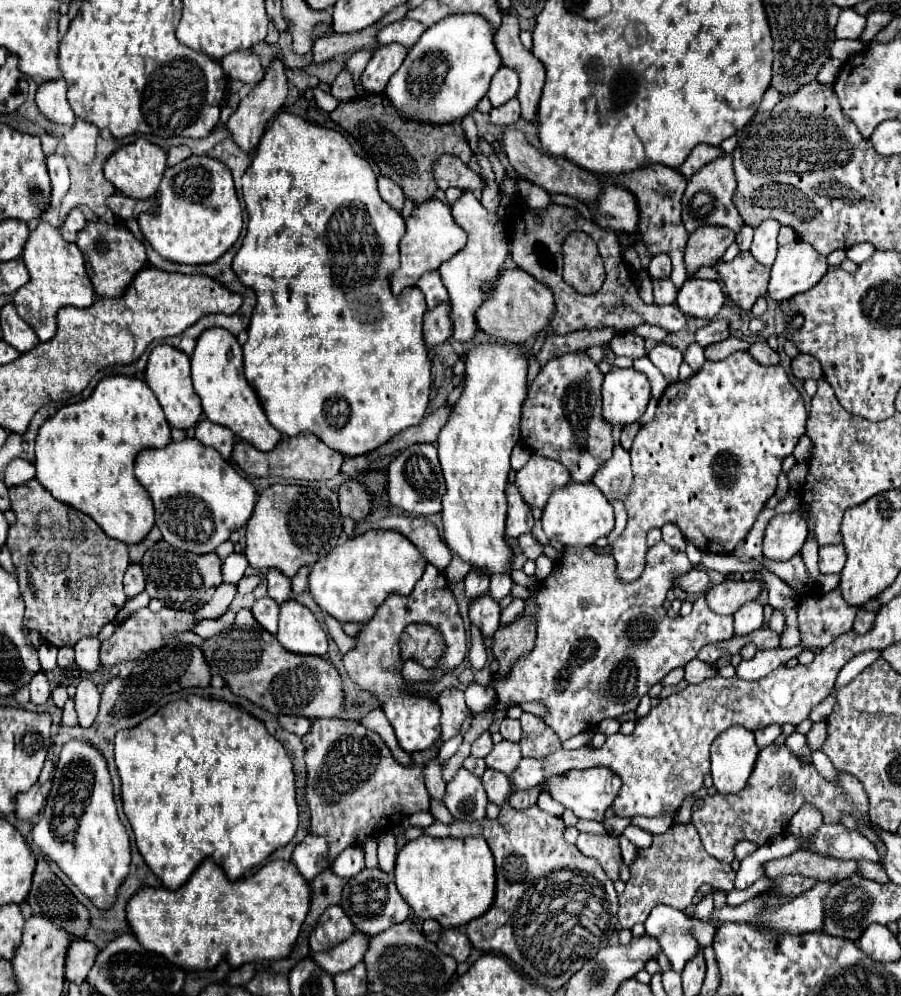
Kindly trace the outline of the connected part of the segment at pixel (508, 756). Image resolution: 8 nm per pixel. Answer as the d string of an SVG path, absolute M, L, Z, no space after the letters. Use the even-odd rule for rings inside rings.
M501 741L493 747L493 751L485 757L487 767L505 773L507 777L511 777L521 761L521 747L519 743L511 743L511 741Z

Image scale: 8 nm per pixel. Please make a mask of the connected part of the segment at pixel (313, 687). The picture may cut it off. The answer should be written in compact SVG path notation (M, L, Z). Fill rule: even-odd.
M241 609L229 631L211 637L201 647L211 671L225 677L235 695L243 695L273 715L301 715L333 719L345 713L345 693L335 665L319 655L299 655L283 649L275 635L265 631L249 609Z

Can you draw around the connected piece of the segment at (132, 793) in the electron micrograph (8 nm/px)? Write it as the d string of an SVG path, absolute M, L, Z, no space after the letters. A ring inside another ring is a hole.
M189 695L187 699L171 701L163 709L159 709L155 715L143 719L139 725L131 729L121 729L115 737L115 763L121 775L121 799L123 799L123 811L131 823L131 829L135 833L135 841L139 847L139 853L143 855L145 863L151 867L151 871L163 881L167 889L179 889L195 871L195 867L205 859L213 857L213 861L225 871L229 879L239 879L247 869L253 869L261 865L275 849L285 847L297 831L297 803L295 803L295 785L293 785L293 767L291 757L285 751L285 747L269 735L263 721L249 715L247 711L221 701L221 699L205 699L199 695Z

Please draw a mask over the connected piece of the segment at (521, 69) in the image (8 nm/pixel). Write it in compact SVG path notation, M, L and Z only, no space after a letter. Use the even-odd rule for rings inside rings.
M503 13L503 23L497 29L493 43L503 65L513 69L521 79L517 99L521 101L523 119L535 121L535 109L545 83L545 69L543 69L543 63L521 45L519 21L515 15Z

